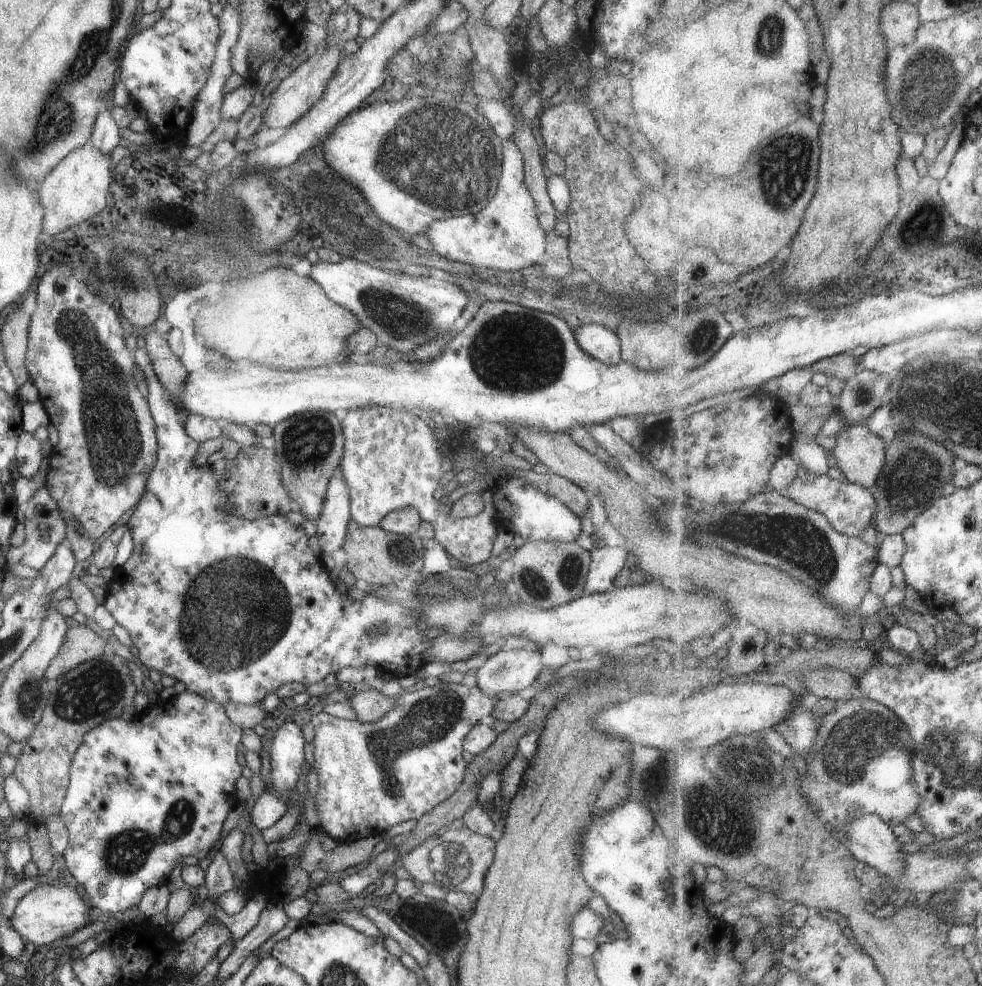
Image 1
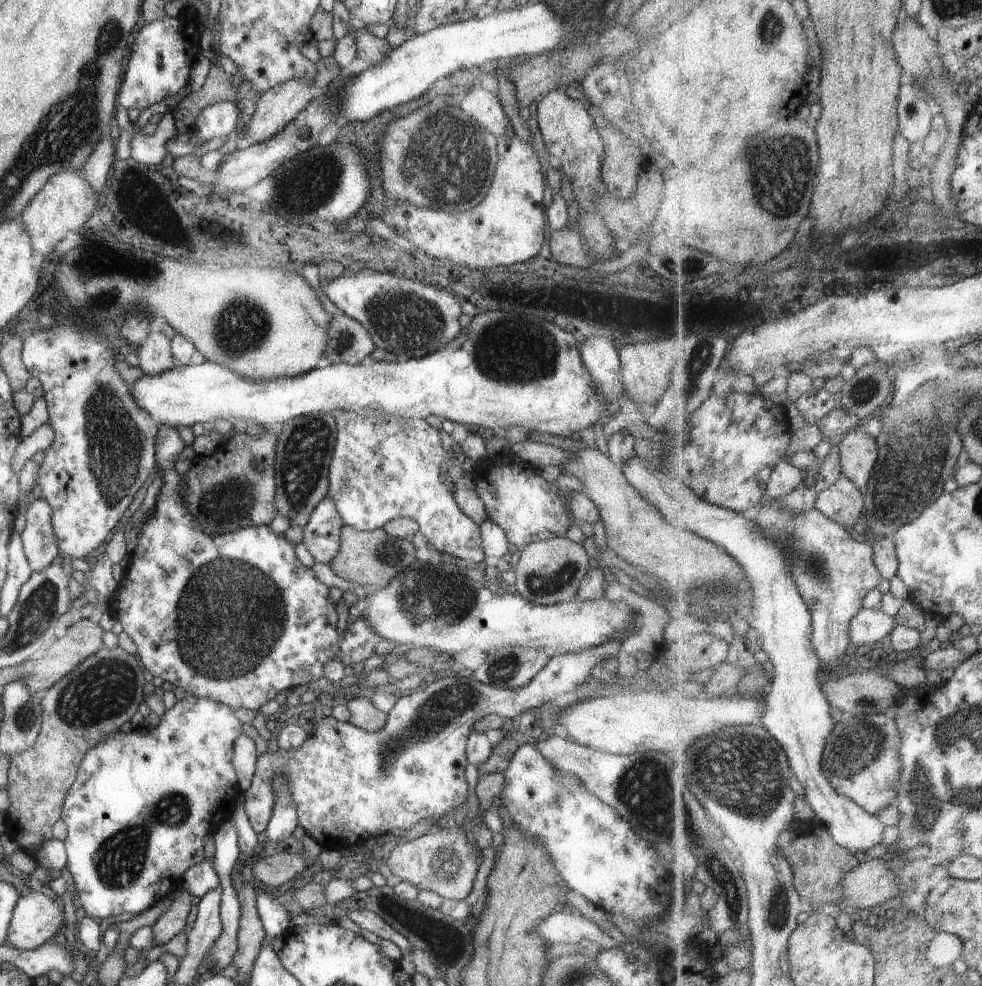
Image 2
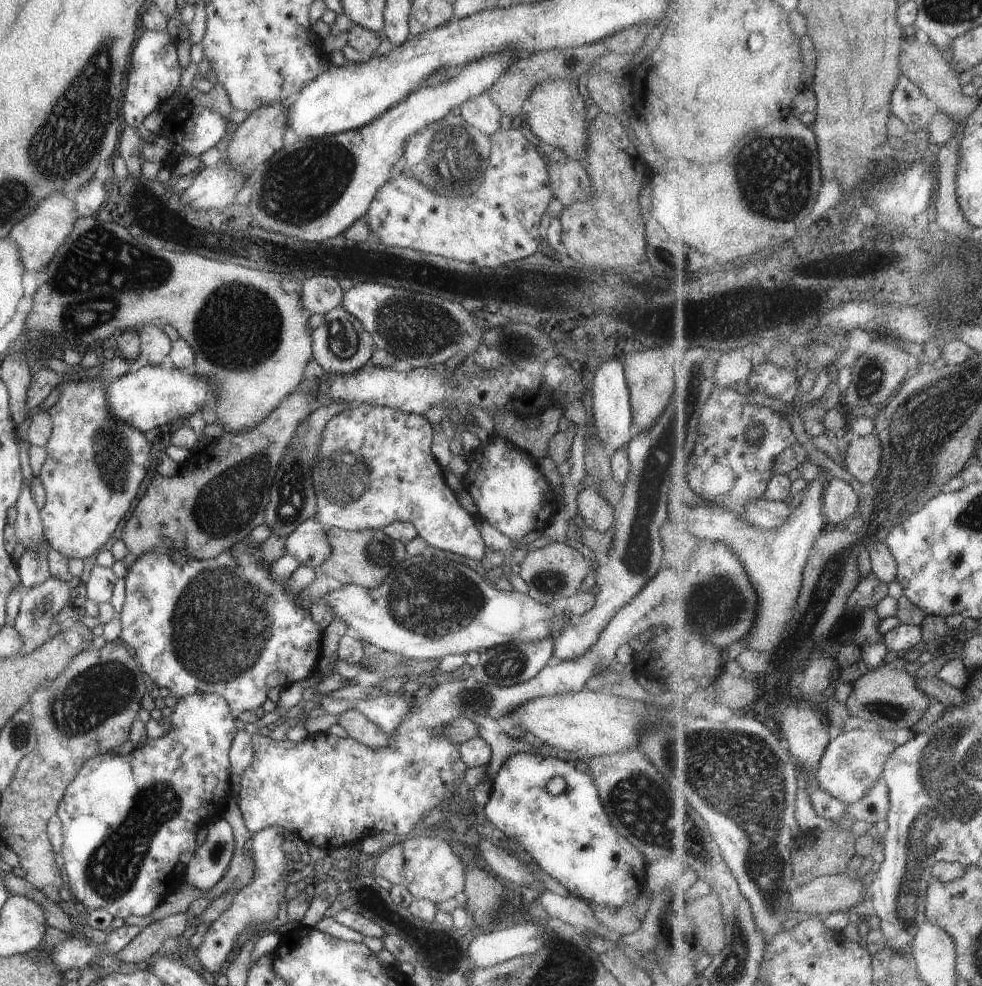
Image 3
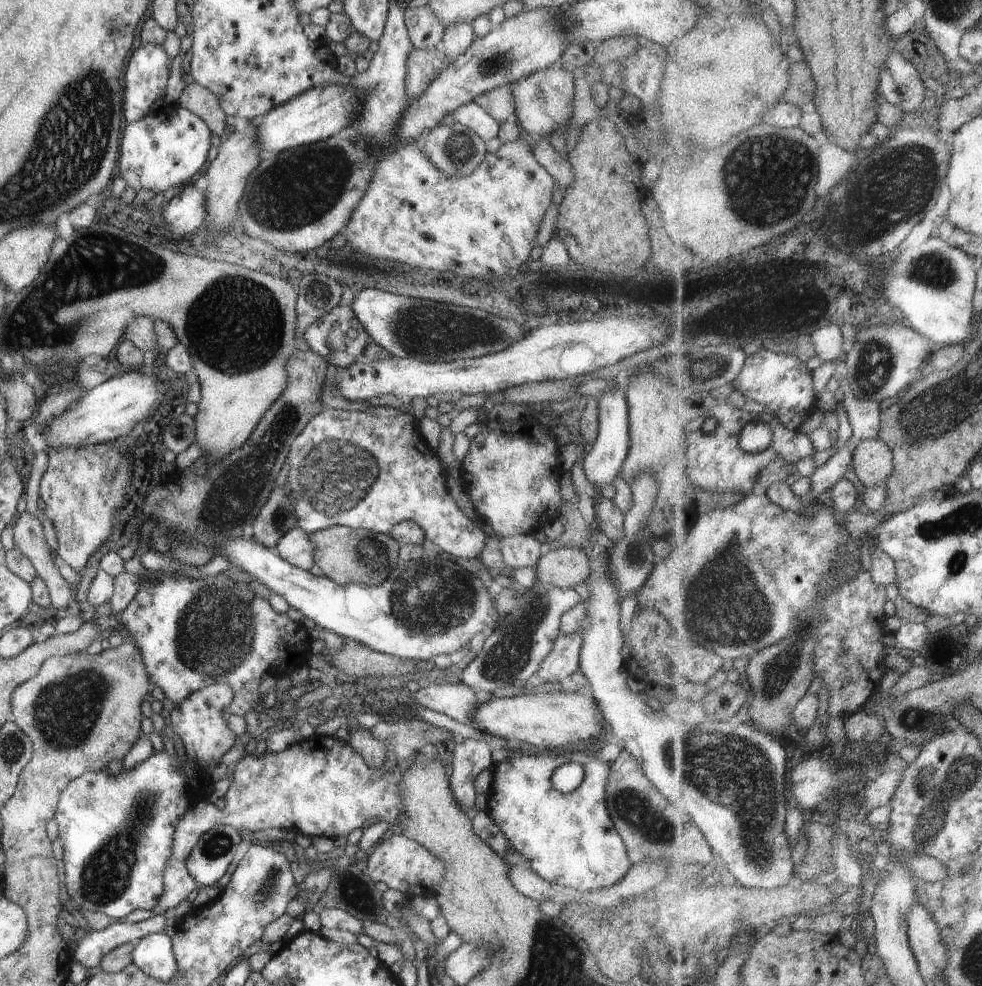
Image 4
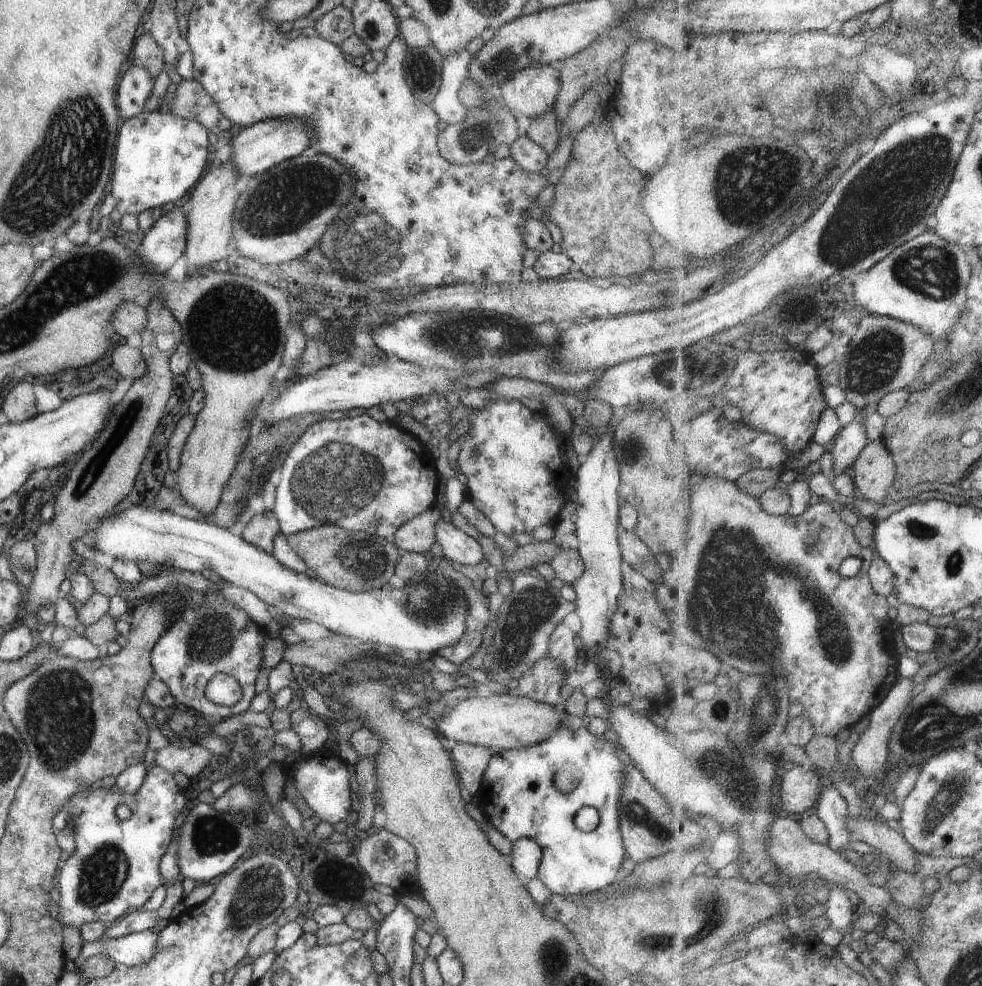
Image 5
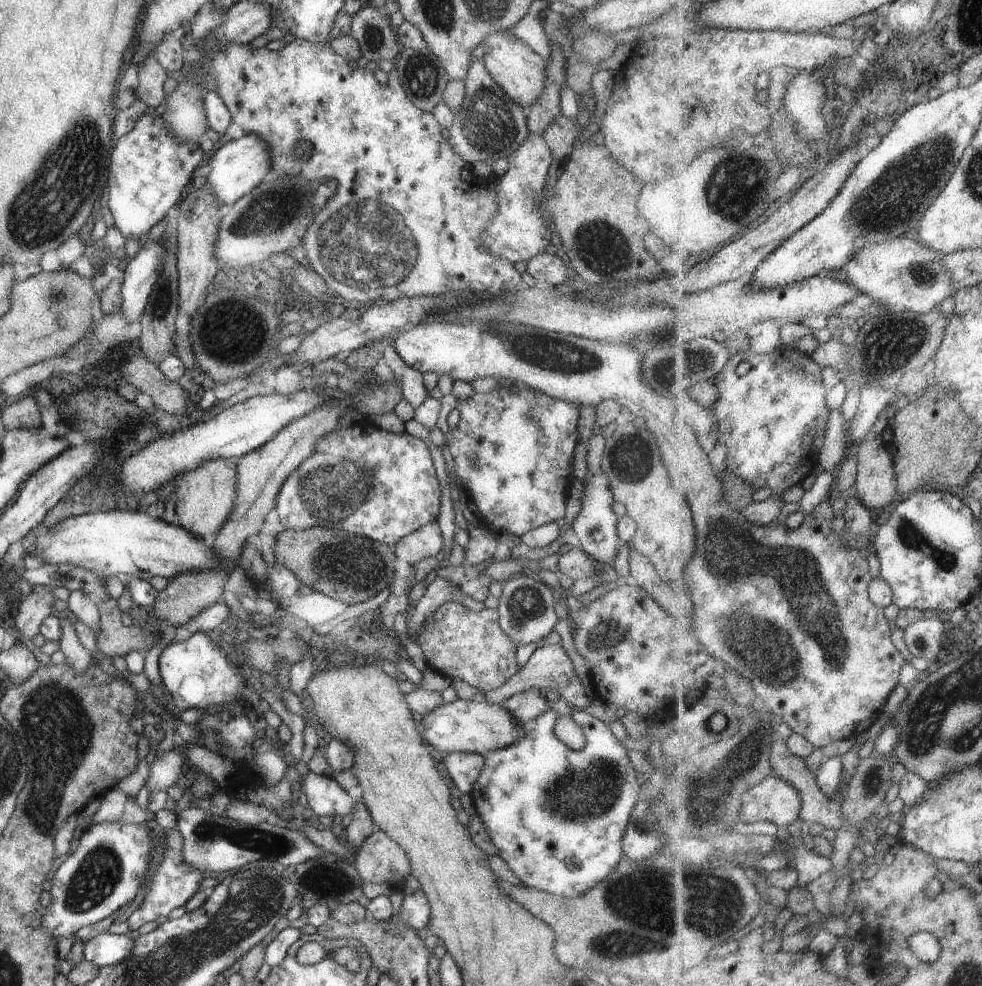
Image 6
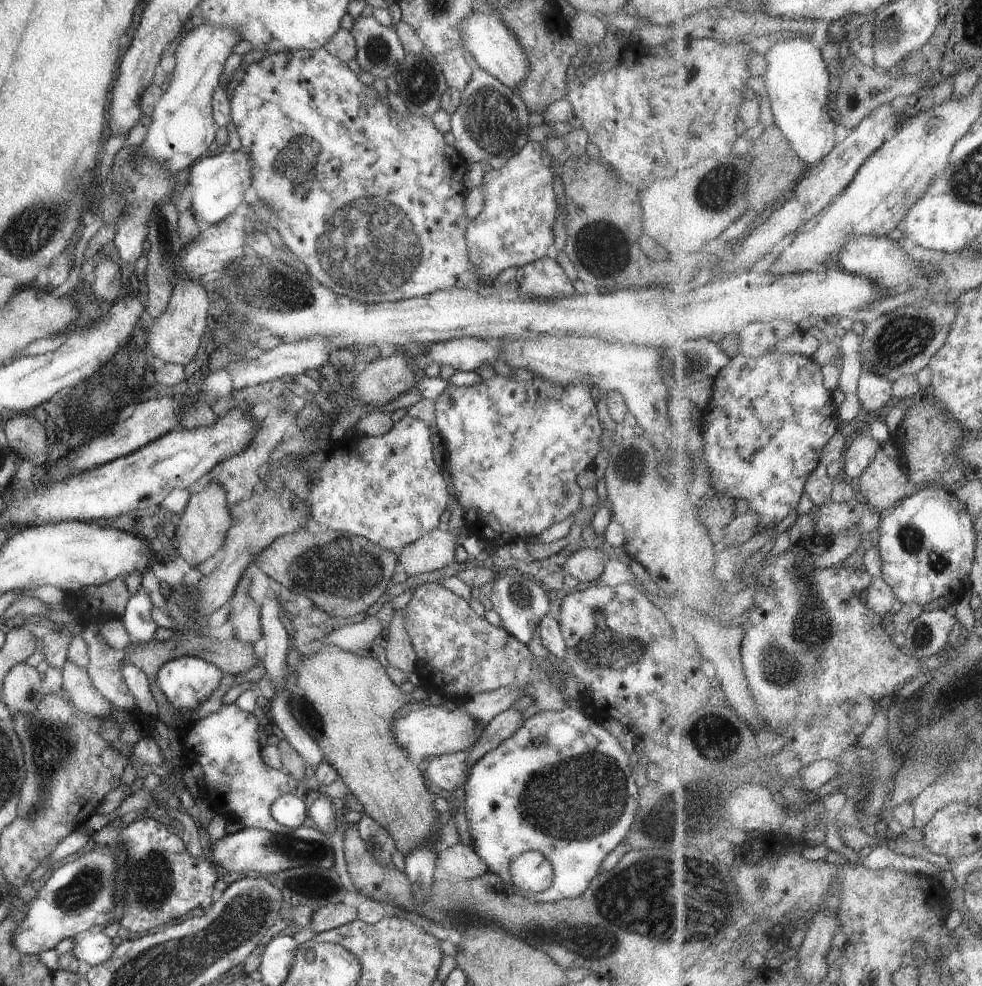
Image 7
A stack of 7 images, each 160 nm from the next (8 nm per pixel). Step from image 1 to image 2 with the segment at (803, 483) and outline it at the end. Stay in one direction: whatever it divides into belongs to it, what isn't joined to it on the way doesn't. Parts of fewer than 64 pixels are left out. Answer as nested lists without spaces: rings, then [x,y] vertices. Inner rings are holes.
[[[844,473],[815,499],[815,508],[849,530],[864,517],[864,492]]]

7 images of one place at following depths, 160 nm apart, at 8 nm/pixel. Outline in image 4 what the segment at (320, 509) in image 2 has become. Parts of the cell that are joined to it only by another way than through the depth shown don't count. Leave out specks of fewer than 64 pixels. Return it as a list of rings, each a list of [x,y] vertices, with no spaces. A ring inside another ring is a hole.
[[[293,528],[281,535],[272,550],[285,562],[304,571],[308,571],[314,564],[313,543],[308,539],[308,533],[301,529]]]

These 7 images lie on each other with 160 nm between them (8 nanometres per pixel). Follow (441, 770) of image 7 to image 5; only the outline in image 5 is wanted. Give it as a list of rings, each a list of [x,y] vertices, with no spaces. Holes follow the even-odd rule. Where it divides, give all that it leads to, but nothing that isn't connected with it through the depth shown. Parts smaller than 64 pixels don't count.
[[[453,743],[448,745],[448,751],[460,788],[468,790],[471,796],[475,795],[492,750],[481,745]]]

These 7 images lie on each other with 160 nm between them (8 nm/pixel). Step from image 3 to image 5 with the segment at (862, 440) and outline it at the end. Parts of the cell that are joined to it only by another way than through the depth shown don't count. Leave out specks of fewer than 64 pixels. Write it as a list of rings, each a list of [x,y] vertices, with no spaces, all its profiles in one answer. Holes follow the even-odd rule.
[[[883,440],[871,441],[861,451],[852,469],[860,498],[884,502],[885,496],[894,489],[895,461]]]

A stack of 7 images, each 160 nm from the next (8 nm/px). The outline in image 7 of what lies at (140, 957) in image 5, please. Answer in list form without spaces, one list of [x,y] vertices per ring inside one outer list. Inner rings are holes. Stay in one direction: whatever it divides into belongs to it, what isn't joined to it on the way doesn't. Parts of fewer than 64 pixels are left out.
[[[104,933],[79,935],[74,938],[74,943],[71,952],[75,958],[90,965],[105,962],[105,959],[109,958],[115,948],[111,944],[111,939]]]

